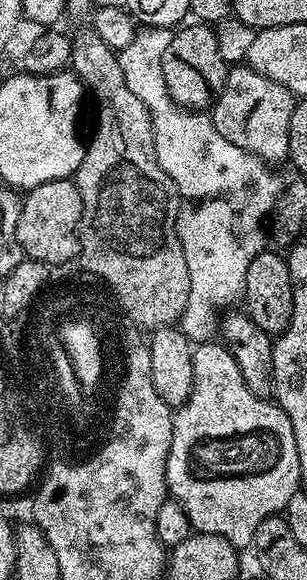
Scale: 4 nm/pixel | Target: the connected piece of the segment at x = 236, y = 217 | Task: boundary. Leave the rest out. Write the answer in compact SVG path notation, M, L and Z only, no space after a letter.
M153 26L143 32L144 46L133 44L123 51L122 62L126 67L124 75L130 92L134 92L134 96L138 96L138 100L142 100L142 104L146 104L150 112L158 164L168 173L179 197L183 199L176 215L176 231L180 237L182 252L186 256L186 268L190 272L190 292L184 315L178 325L189 340L199 344L217 333L218 315L228 308L223 306L228 306L231 302L239 303L243 299L246 272L250 268L250 260L254 260L254 256L265 249L266 219L271 215L272 207L280 196L282 181L280 182L278 175L268 171L271 170L269 163L238 148L238 144L230 144L230 140L226 140L226 136L222 136L222 132L214 128L207 113L185 110L183 106L173 102L162 76L162 52L166 52L166 44L170 44L173 31L163 26Z

